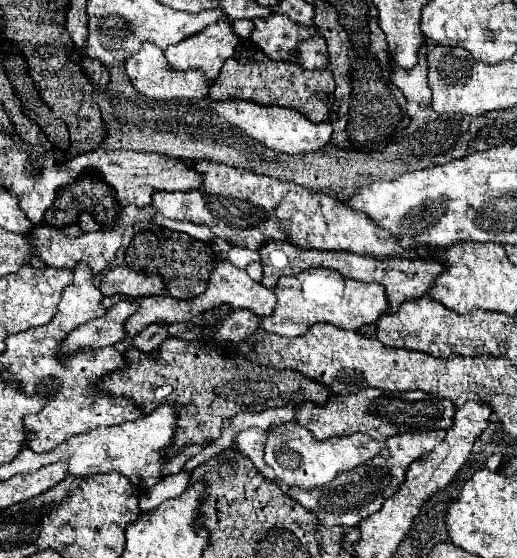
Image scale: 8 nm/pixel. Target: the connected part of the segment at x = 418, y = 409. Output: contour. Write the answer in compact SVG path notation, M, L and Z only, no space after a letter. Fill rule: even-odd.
M366 387L352 395L332 395L324 407L314 405L312 401L296 405L296 423L300 423L300 427L306 427L318 441L352 433L368 433L370 437L384 441L392 435L406 431L448 429L452 427L454 413L456 407L448 399L438 399L424 391L392 393L392 391L380 391L376 387Z

